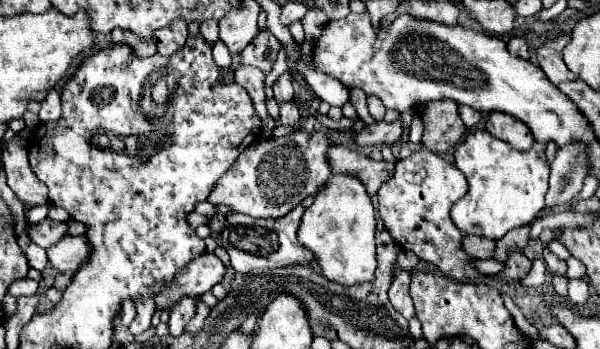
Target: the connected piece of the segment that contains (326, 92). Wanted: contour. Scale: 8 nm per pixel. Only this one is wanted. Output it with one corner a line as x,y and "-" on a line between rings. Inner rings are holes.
299,60
297,68
303,74
305,82
311,86
311,90
317,94
317,98
329,102
335,108
343,108
349,102
349,90
343,84
339,84
339,80
315,70
313,64
305,66
303,60

